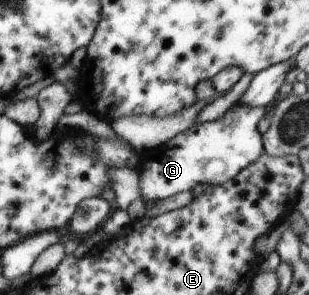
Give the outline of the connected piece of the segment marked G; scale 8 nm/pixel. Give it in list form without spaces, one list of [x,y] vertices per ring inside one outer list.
[[[236,102],[221,118],[191,126],[189,130],[171,138],[165,146],[157,146],[142,153],[136,166],[138,196],[148,202],[189,192],[199,184],[217,186],[235,178],[241,170],[257,161],[264,152],[263,135],[258,124],[265,114],[261,106],[245,106]]]

